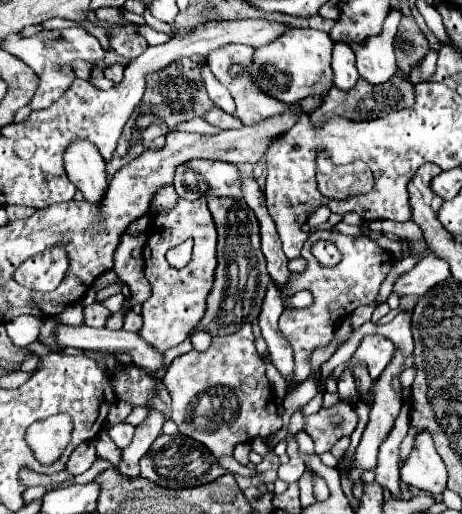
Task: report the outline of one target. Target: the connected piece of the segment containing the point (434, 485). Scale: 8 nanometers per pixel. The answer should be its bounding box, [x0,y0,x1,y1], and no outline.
[400,431,446,495]

